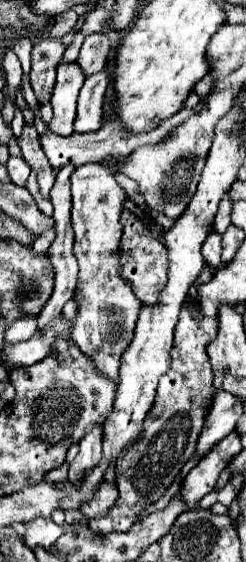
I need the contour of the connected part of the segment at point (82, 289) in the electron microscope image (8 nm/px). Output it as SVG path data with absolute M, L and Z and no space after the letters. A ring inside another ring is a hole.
M87 163L75 169L71 175L73 195L73 229L75 229L75 257L79 261L79 281L75 289L77 317L71 331L71 341L83 355L95 361L95 369L105 377L119 383L119 359L125 353L135 333L135 321L141 311L141 303L131 291L127 279L119 277L119 237L121 211L125 193L113 179L113 169L103 163Z

